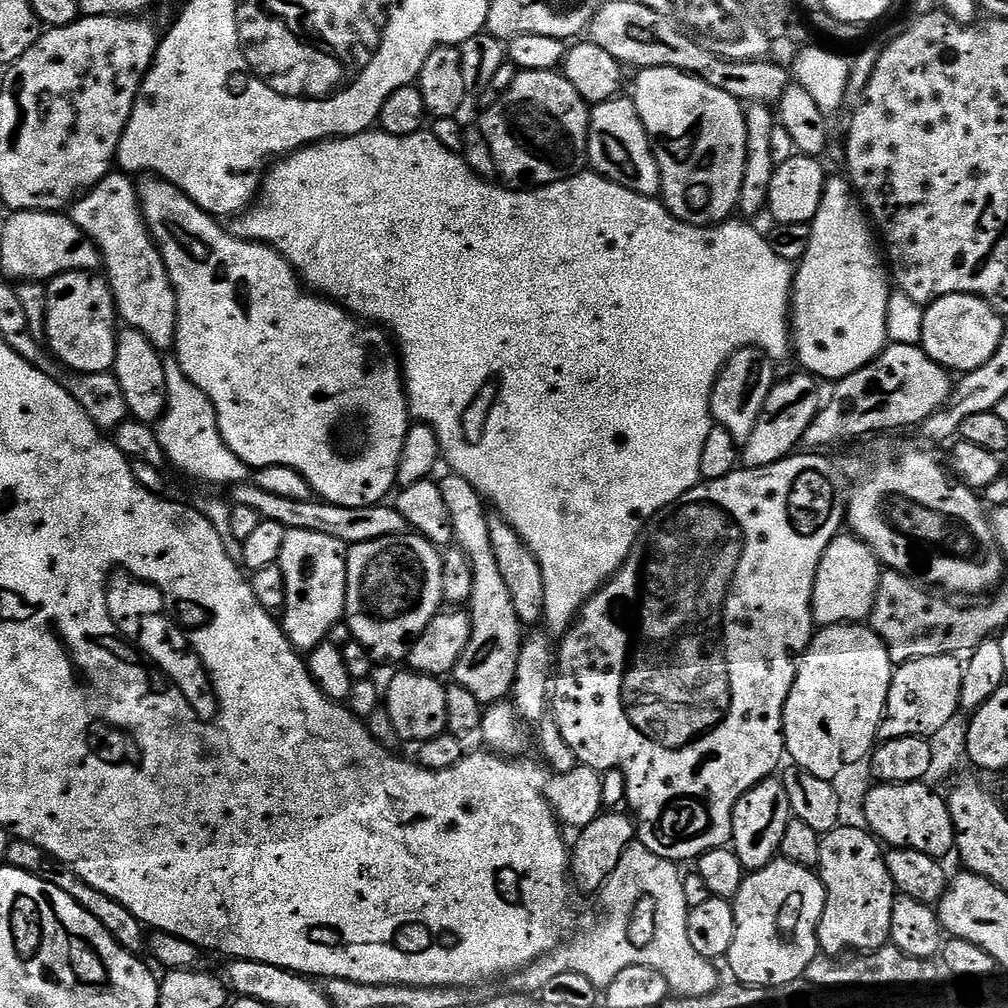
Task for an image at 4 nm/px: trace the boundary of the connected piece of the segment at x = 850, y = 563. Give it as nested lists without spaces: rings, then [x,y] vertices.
[[[851,534],[835,536],[818,562],[812,591],[812,618],[817,625],[858,624],[872,615],[882,565],[866,542]]]

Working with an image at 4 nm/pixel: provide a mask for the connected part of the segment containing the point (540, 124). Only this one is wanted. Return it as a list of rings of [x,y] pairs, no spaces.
[[[517,71],[514,86],[494,106],[483,109],[480,133],[494,154],[501,181],[512,186],[543,186],[562,182],[589,167],[590,105],[559,71]]]

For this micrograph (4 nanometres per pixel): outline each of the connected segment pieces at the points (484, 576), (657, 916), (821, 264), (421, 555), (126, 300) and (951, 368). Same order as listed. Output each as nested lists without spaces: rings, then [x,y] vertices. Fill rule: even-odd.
[[[448,474],[445,480],[439,481],[442,490],[442,498],[446,502],[446,510],[450,510],[450,518],[454,522],[454,544],[464,551],[466,558],[470,558],[470,566],[474,570],[474,590],[470,593],[470,598],[466,605],[468,616],[472,619],[472,633],[470,642],[466,642],[466,650],[462,658],[456,663],[454,673],[455,683],[461,684],[474,698],[478,698],[481,706],[489,704],[499,704],[505,699],[504,696],[513,691],[516,683],[516,671],[518,670],[518,658],[520,657],[520,645],[522,643],[522,625],[518,614],[514,614],[514,602],[510,599],[510,589],[506,587],[506,582],[502,579],[502,573],[498,571],[498,562],[494,558],[494,549],[490,546],[490,526],[488,525],[488,516],[486,501],[483,496],[466,482],[466,478],[455,474]]]
[[[633,842],[632,845],[622,854],[622,862],[614,866],[614,874],[604,883],[604,887],[598,893],[598,899],[604,903],[604,917],[600,920],[597,928],[584,932],[581,936],[573,935],[564,941],[552,952],[535,960],[533,964],[513,972],[507,977],[507,991],[512,994],[540,994],[543,988],[552,978],[558,974],[580,974],[588,978],[597,990],[606,990],[618,974],[622,974],[624,968],[630,966],[650,966],[658,970],[666,978],[669,989],[680,996],[689,996],[693,993],[696,979],[703,974],[706,968],[706,961],[687,942],[686,922],[688,921],[688,906],[683,893],[682,872],[679,872],[677,865],[671,860],[654,854],[645,844]],[[624,888],[632,888],[632,920],[624,916]],[[629,932],[632,940],[636,943],[636,952],[624,952],[624,935]]]
[[[840,176],[825,179],[822,202],[811,223],[810,246],[794,272],[790,301],[795,359],[805,373],[829,382],[862,370],[890,343],[890,268],[881,249],[876,249],[873,225],[851,183]]]
[[[405,534],[353,544],[347,553],[344,615],[353,641],[361,644],[373,661],[407,661],[413,642],[444,604],[441,549],[418,535]]]
[[[120,170],[109,172],[106,178],[102,178],[102,182],[87,189],[71,205],[70,215],[72,221],[98,246],[102,272],[107,279],[108,287],[112,290],[112,299],[116,301],[119,319],[127,327],[146,334],[146,338],[150,338],[150,342],[157,350],[171,349],[176,342],[176,292],[168,277],[168,271],[160,253],[160,245],[153,240],[148,230],[148,223],[144,221],[137,181]]]
[[[954,294],[943,296],[924,308],[922,338],[919,345],[934,362],[952,374],[978,370],[998,350],[998,342],[1006,330],[1005,317],[979,296]]]

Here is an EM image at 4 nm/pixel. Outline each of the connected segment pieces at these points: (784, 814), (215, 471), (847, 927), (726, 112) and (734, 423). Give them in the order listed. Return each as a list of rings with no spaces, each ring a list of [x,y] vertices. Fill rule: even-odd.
[[[769,778],[761,784],[755,784],[749,792],[742,794],[734,806],[732,815],[732,843],[730,845],[742,866],[748,872],[757,872],[777,859],[782,842],[782,834],[786,834],[786,826],[794,819],[790,797],[786,794],[783,779]]]
[[[174,358],[164,361],[166,370],[166,410],[155,425],[158,442],[164,451],[164,459],[173,464],[180,472],[185,472],[192,480],[201,480],[204,484],[228,484],[235,486],[249,479],[250,469],[247,464],[226,446],[222,434],[218,430],[218,418],[210,398],[182,374],[180,364]]]
[[[837,826],[823,833],[818,875],[824,884],[824,909],[818,926],[823,955],[836,956],[847,948],[875,950],[890,940],[890,913],[898,895],[886,866],[885,849],[867,827]]]
[[[646,68],[635,73],[636,93],[634,99],[638,118],[642,118],[642,126],[646,134],[652,139],[652,153],[656,156],[656,161],[660,167],[660,190],[662,193],[662,203],[681,224],[699,224],[701,226],[711,226],[722,224],[737,211],[736,203],[738,194],[742,190],[742,174],[746,174],[746,122],[744,121],[744,108],[741,101],[735,100],[730,94],[710,86],[699,76],[694,76],[686,72],[679,72],[676,68]]]
[[[740,348],[726,362],[712,391],[712,419],[729,432],[736,445],[743,446],[754,434],[754,422],[777,380],[772,373],[773,361],[760,348]]]

